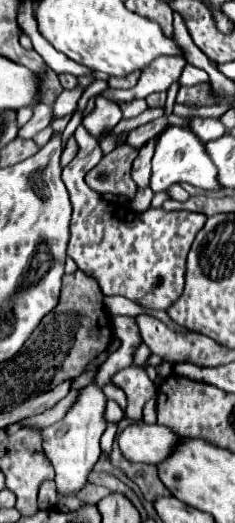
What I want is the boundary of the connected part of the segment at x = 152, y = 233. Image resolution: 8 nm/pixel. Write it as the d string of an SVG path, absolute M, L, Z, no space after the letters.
M82 125L74 131L74 139L78 143L78 155L62 169L62 181L72 203L68 255L76 261L78 269L98 281L104 295L122 295L144 309L166 311L182 295L186 255L208 217L202 213L162 209L138 213L120 203L102 201L100 195L84 183L84 175L104 153Z

